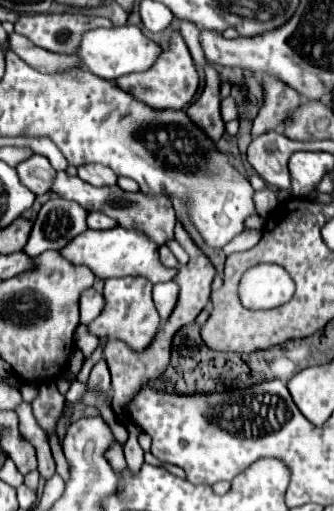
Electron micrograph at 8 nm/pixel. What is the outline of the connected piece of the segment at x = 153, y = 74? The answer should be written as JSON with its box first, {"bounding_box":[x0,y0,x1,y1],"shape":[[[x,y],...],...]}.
{"bounding_box":[115,30,199,108],"shape":[[[177,30],[173,33],[170,46],[162,52],[157,61],[149,70],[145,72],[135,72],[129,76],[121,76],[115,82],[119,88],[131,92],[135,98],[143,100],[145,104],[149,104],[151,108],[187,108],[187,104],[193,100],[197,86],[199,86],[199,76],[193,64],[193,58],[189,54],[189,48],[185,44],[180,32]]]}

